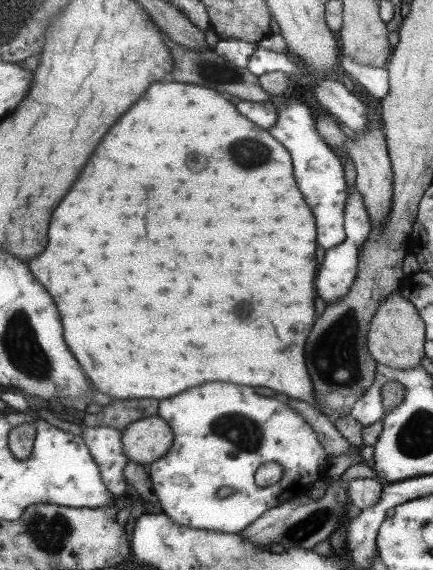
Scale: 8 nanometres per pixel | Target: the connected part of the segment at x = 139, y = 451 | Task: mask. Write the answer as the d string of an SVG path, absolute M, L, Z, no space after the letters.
M158 416L133 422L122 431L125 456L139 464L161 459L171 450L176 438L172 426Z

